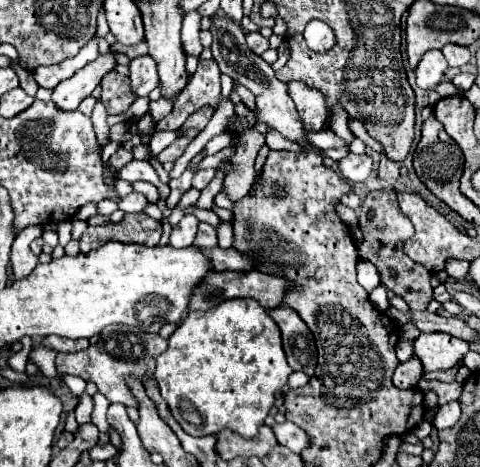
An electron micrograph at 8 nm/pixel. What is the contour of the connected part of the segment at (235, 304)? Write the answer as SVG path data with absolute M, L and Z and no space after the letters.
M232 298L210 310L188 312L176 332L168 338L168 350L156 358L154 372L160 394L184 432L190 436L208 436L222 428L230 428L244 438L258 434L258 428L264 424L264 418L276 402L276 392L284 388L290 374L292 370L286 362L276 322L256 300L250 298Z

